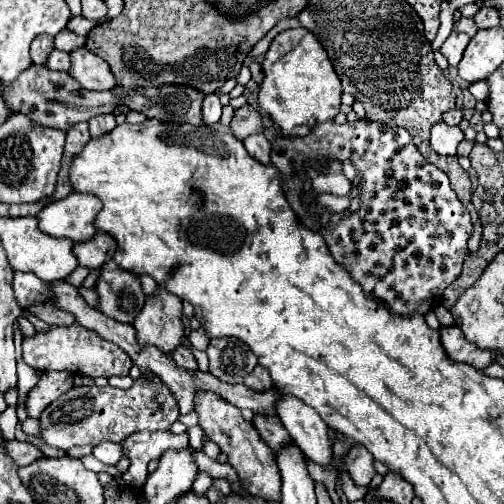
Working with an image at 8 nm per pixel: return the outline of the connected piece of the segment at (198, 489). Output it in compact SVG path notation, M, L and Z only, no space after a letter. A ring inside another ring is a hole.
M198 473L196 481L194 481L194 485L192 485L192 491L202 497L202 495L206 495L206 491L208 491L210 487L212 487L212 479L208 479L206 473Z

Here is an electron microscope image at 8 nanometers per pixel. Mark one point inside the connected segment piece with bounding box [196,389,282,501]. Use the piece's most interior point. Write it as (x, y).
(253, 460)

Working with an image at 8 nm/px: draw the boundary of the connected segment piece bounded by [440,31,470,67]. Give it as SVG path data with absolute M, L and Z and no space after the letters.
M452 31L450 37L444 41L444 45L442 45L440 51L442 51L442 55L448 59L448 63L452 67L456 67L460 63L462 53L464 53L468 41L470 41L470 37L464 35L464 33L458 33L458 31Z

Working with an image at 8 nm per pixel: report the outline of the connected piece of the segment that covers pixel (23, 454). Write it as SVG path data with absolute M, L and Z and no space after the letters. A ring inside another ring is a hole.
M4 441L4 449L6 453L14 459L16 465L28 465L32 461L36 461L36 457L44 457L42 451L30 443L20 443L20 441Z

